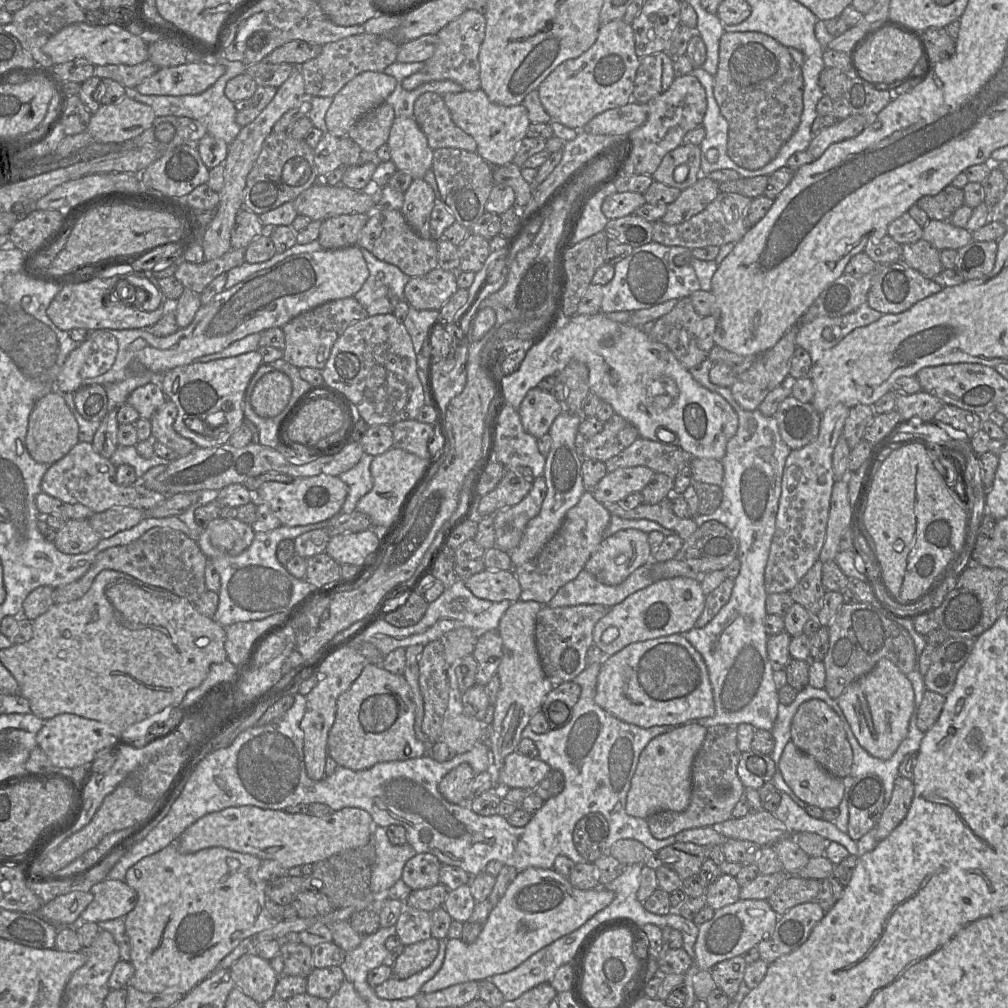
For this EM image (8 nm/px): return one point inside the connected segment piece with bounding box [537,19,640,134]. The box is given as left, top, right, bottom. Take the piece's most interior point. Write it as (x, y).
(602, 78)

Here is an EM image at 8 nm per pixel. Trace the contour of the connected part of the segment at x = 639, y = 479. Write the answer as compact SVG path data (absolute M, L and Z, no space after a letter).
M645 466L618 468L598 483L593 497L600 503L618 503L635 492L642 492L655 472Z

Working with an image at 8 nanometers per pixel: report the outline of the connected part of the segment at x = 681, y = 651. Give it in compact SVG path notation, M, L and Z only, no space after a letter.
M682 634L631 643L605 657L594 701L615 718L642 728L697 723L698 719L715 714L707 666Z

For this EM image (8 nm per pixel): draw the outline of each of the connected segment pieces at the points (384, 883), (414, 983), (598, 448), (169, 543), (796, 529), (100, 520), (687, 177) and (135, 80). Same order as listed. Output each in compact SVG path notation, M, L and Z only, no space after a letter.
M374 826L373 843L376 855L372 867L371 892L387 897L387 890L402 879L406 862L417 852L409 843L405 845L392 844L386 829L381 826Z
M447 939L439 940L439 951L430 966L406 979L392 976L390 979L374 987L376 995L382 999L397 1000L417 997L423 984L435 976L441 969L445 958Z
M614 413L604 423L600 433L587 438L583 448L583 457L605 463L629 447L638 437L640 437L638 429L622 416Z
M155 527L134 542L113 546L100 552L81 578L54 589L54 604L68 603L81 598L90 589L95 577L107 569L126 573L147 585L163 588L193 603L207 591L207 561L208 558L200 550L197 542L186 534L171 528Z
M841 403L827 408L821 414L818 437L804 447L792 450L786 459L775 532L764 574L767 594L789 593L819 560L825 541L831 493L835 482L833 451L843 435L849 409Z
M115 507L95 513L89 519L91 527L102 539L136 526L146 517L146 511L134 507Z
M680 145L663 157L651 177L655 181L683 191L694 185L702 176L700 167L700 146Z
M147 60L136 65L112 64L95 66L94 75L100 79L112 79L125 88L136 89L139 84L156 73L157 70L157 66Z

